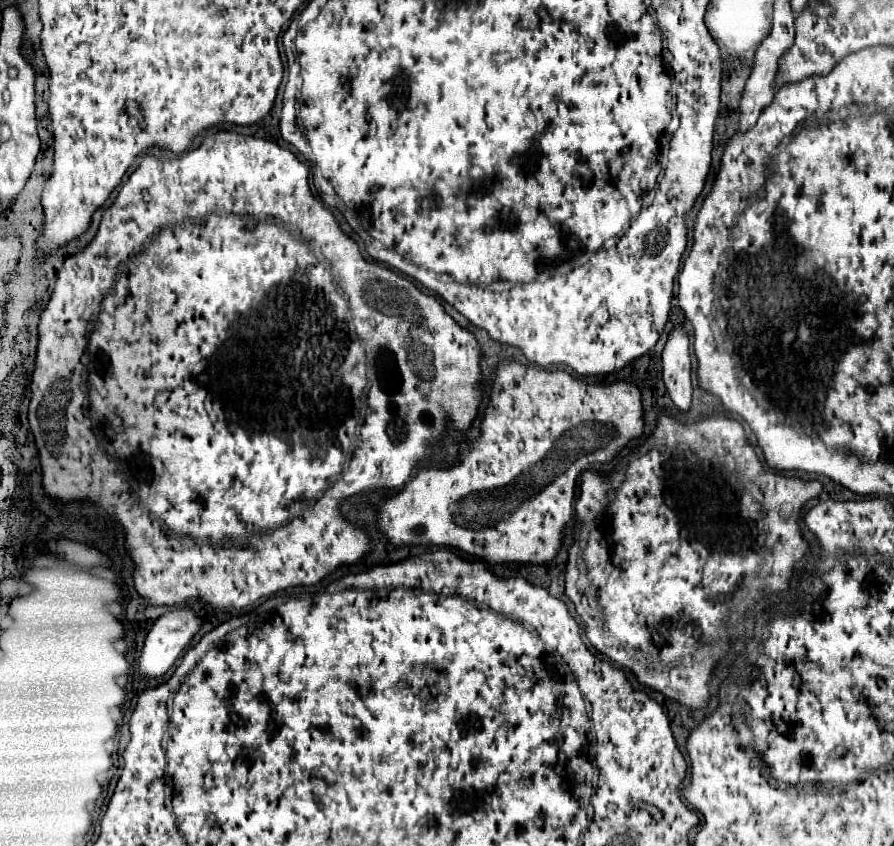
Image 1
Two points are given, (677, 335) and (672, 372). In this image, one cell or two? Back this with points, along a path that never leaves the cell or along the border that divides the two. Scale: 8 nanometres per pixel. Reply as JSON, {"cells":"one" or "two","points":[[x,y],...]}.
{"cells":"one","points":[[674,354]]}

